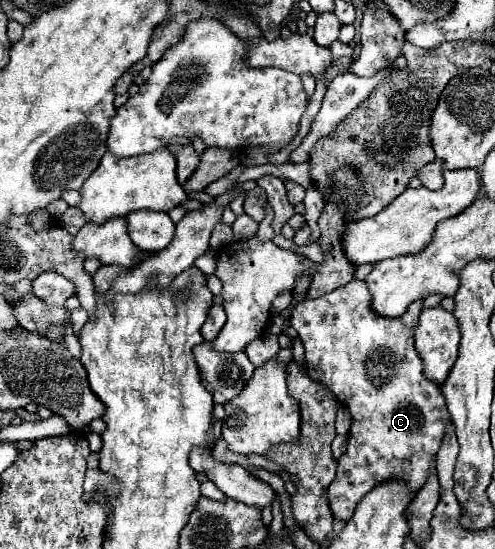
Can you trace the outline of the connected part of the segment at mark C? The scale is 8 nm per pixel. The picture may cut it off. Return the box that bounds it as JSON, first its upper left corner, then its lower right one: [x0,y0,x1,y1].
[291,280,449,522]

